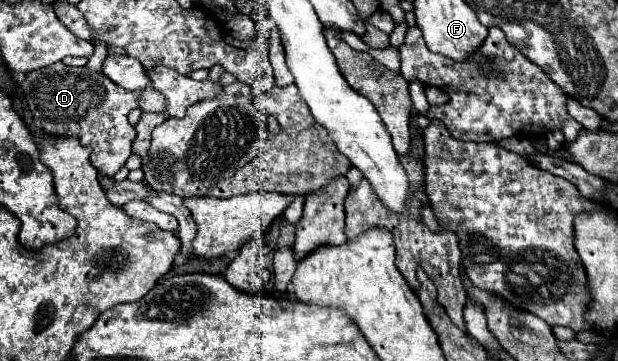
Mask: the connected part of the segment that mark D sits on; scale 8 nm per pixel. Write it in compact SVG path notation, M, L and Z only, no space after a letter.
M54 63L38 71L30 71L20 83L24 99L36 123L48 135L76 135L84 147L92 149L92 165L112 177L130 157L130 145L136 133L126 115L136 109L136 97L112 83L104 73L86 71L86 67L66 67Z

